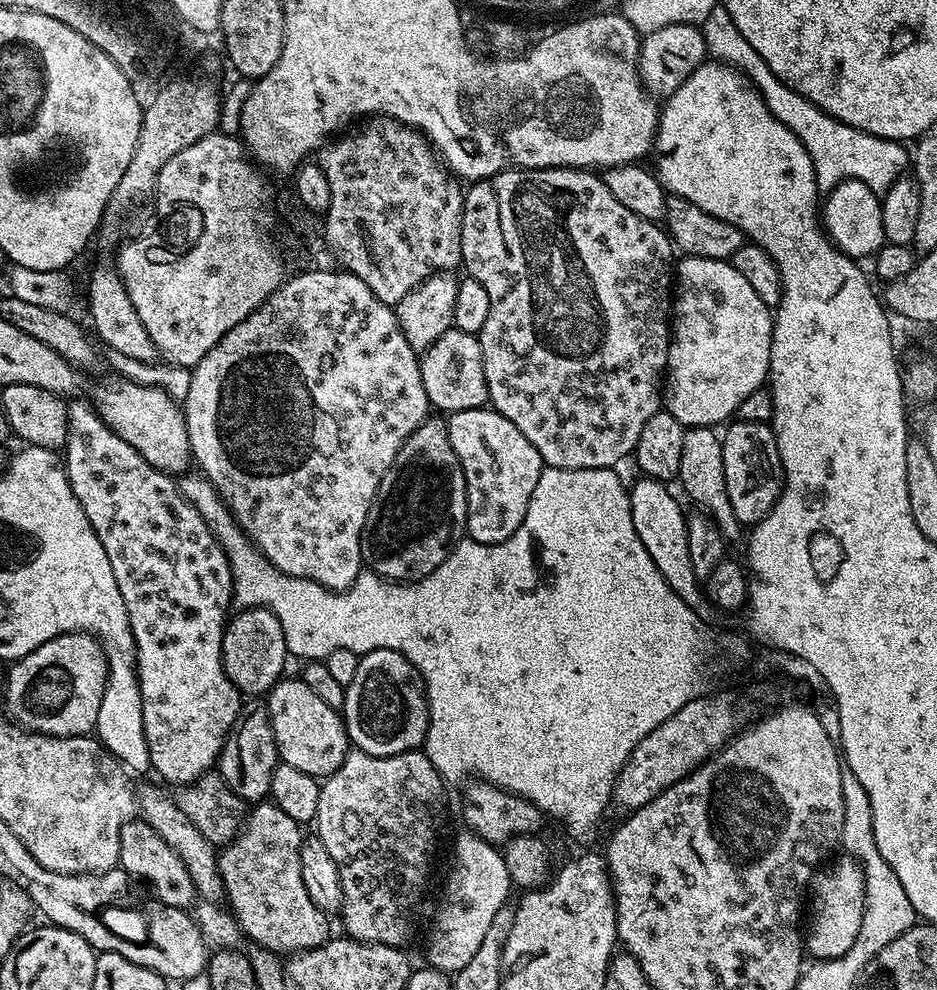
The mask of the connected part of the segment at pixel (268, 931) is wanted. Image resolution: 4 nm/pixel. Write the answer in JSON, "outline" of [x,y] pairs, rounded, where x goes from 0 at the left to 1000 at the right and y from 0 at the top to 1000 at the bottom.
{"outline":[[[277,810],[264,821],[260,835],[253,844],[244,853],[238,854],[233,861],[241,913],[256,934],[257,942],[268,953],[275,954],[293,964],[326,962],[348,953],[352,947],[351,926],[343,917],[335,915],[335,911],[331,911],[331,903],[327,903],[327,895],[322,895],[321,847],[321,833],[316,832],[314,826],[309,826],[309,822],[301,822],[299,815],[292,811]]]}

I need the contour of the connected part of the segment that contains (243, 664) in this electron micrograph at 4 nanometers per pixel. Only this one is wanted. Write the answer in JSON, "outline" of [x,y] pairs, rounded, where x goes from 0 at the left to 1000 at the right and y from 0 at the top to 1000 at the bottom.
{"outline":[[[283,614],[253,617],[239,631],[237,673],[241,685],[265,705],[281,704],[304,682],[303,670],[309,667],[305,644],[297,624]]]}

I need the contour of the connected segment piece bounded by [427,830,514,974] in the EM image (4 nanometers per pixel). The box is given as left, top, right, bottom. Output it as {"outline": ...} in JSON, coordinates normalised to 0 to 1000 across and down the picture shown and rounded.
{"outline":[[[492,838],[482,853],[482,874],[457,941],[456,973],[475,984],[491,982],[493,976],[506,968],[510,956],[514,956],[514,947],[519,947],[527,923],[540,916],[545,901],[549,894],[540,879],[537,860],[528,853],[519,852],[513,844]]]}

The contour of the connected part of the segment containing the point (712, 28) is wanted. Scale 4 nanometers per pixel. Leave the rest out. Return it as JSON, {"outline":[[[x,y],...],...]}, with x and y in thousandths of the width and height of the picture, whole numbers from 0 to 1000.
{"outline":[[[765,2],[758,10],[753,22],[745,25],[749,38],[753,42],[756,57],[761,62],[777,65],[787,73],[793,73],[794,78],[801,83],[803,88],[811,94],[811,98],[818,103],[822,115],[835,123],[856,143],[860,156],[864,156],[864,164],[869,168],[869,180],[876,195],[891,195],[896,187],[902,184],[912,184],[928,188],[928,192],[936,196],[947,194],[955,182],[966,177],[971,166],[971,154],[962,142],[942,141],[940,137],[934,137],[927,133],[916,131],[906,125],[900,125],[886,115],[882,115],[869,103],[856,99],[822,67],[818,67],[818,59],[792,38],[792,30],[783,26],[783,18],[779,18],[779,10]]]}

